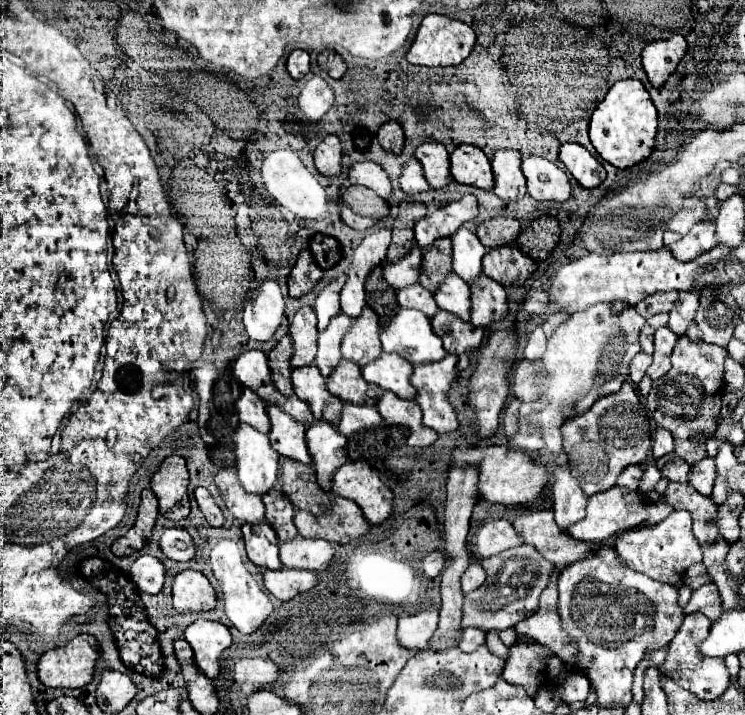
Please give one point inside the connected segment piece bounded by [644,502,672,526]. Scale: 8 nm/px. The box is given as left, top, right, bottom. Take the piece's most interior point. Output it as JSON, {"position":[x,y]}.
{"position":[656,514]}

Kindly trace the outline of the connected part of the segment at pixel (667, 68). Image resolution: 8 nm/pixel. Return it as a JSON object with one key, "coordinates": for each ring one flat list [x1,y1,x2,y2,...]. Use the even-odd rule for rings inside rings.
{"coordinates":[[674,34,668,40,654,40,642,50,642,66,652,86,662,86,666,78,674,72,676,64,686,54,686,40,680,34]]}

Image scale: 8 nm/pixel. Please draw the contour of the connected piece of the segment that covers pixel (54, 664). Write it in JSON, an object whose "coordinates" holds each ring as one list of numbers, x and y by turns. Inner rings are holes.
{"coordinates":[[78,634,66,646,48,650,36,662,38,678,52,688,82,688,90,682,98,660,98,642,90,634]]}

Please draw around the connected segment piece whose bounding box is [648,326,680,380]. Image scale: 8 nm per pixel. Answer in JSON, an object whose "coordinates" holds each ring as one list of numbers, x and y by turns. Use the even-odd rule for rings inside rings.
{"coordinates":[[660,326,654,334,654,362,648,368,648,376,652,380,664,376,670,370,670,354,674,344,678,342,678,334,674,334,668,326]]}

